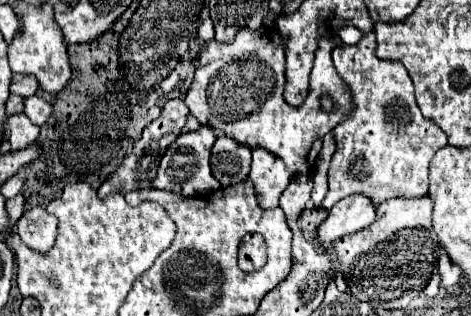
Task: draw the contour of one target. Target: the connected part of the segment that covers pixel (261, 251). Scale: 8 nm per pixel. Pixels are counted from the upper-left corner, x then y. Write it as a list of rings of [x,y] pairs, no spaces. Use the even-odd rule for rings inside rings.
[[[248,234],[238,248],[238,266],[244,272],[260,270],[266,264],[266,244],[260,234]]]

